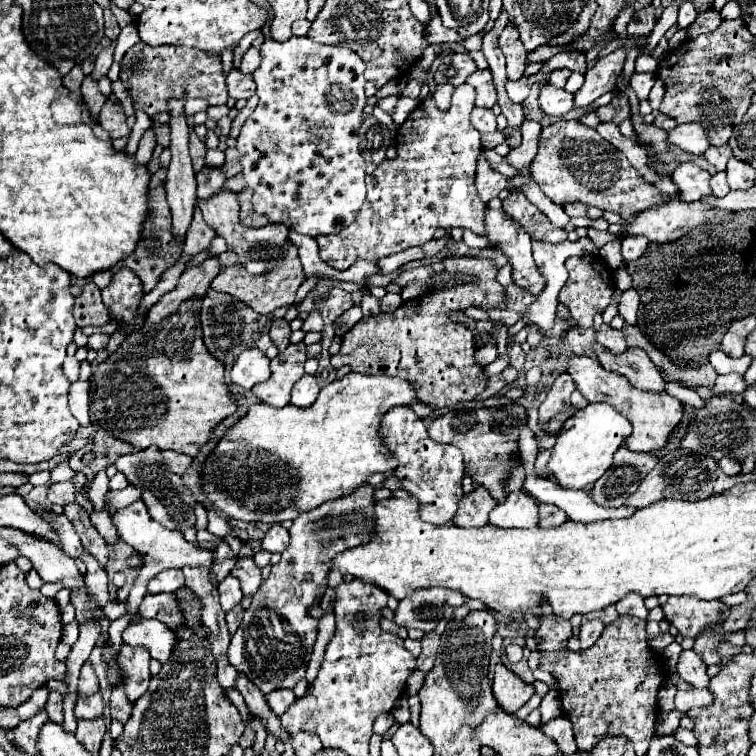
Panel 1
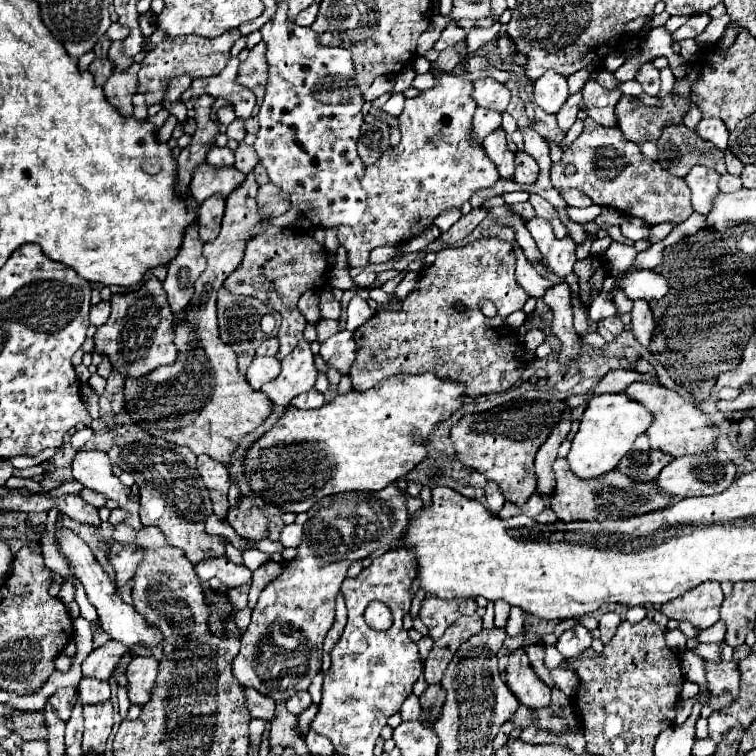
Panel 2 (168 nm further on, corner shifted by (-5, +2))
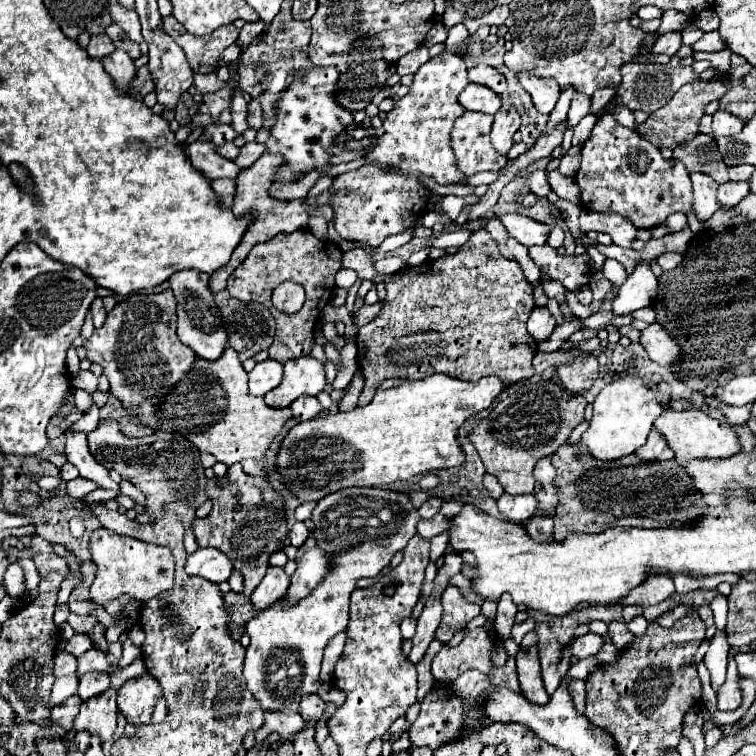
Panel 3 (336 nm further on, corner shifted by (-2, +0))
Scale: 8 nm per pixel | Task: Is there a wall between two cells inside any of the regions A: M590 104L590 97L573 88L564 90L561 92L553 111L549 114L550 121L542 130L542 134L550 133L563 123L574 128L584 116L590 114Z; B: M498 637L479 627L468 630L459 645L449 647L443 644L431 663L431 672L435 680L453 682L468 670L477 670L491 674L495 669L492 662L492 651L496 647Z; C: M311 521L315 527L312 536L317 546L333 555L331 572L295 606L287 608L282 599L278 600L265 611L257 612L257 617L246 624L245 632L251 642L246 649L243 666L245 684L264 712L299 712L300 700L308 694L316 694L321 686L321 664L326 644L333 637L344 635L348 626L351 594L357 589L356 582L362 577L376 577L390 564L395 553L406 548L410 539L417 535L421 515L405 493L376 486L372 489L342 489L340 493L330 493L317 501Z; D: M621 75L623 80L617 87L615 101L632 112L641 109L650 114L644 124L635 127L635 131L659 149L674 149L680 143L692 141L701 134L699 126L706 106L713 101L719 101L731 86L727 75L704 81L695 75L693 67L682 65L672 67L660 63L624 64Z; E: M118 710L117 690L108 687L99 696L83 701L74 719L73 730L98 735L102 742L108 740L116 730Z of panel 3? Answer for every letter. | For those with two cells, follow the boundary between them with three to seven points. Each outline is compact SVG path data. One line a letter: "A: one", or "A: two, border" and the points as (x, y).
A: two, border (576, 91), (571, 98), (567, 110), (566, 122)
B: one
C: one
D: two, border (698, 79), (686, 82), (667, 103), (650, 114)
E: one

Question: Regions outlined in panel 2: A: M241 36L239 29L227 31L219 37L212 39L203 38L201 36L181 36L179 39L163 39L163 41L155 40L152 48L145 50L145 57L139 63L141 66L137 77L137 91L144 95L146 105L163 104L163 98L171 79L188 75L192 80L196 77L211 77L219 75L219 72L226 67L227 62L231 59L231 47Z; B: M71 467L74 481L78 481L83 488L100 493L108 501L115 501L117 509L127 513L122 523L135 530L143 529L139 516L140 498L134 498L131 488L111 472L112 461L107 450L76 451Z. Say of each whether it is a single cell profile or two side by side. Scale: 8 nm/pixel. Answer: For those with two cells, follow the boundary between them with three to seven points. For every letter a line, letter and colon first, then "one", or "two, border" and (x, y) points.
A: one
B: one

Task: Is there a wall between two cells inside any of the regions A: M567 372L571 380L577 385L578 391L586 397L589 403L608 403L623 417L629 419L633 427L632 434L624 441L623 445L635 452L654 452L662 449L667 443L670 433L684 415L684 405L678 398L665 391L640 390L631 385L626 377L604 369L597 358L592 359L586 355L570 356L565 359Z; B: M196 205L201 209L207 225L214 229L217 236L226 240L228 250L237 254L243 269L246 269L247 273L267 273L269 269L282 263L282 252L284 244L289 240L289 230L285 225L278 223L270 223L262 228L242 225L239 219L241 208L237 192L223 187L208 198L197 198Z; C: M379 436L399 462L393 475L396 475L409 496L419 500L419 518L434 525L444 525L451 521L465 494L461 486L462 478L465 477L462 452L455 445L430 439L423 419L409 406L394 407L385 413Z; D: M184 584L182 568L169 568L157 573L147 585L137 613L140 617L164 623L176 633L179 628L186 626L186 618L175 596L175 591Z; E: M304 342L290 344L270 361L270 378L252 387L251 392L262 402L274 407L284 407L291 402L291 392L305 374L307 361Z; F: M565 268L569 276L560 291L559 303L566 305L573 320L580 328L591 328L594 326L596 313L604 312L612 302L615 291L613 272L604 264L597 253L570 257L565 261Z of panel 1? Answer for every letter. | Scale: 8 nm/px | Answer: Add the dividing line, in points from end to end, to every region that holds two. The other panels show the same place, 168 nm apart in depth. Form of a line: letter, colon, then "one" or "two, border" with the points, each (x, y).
A: one
B: one
C: one
D: two, border (146, 592), (160, 592), (174, 593)
E: one
F: one

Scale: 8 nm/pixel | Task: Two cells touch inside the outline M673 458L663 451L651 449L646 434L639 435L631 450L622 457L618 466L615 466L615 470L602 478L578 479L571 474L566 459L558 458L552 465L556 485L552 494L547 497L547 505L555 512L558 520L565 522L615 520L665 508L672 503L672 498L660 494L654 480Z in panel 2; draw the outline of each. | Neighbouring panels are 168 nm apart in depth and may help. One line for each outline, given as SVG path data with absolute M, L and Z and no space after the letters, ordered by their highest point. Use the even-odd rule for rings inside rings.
M641 434L633 442L631 450L615 466L615 470L637 483L650 483L673 458L663 451L651 449L646 434Z
M565 458L556 459L552 468L556 485L552 494L547 497L547 505L560 521L615 520L632 515L642 515L651 510L665 508L672 503L672 498L656 490L655 482L637 483L617 470L610 471L610 474L603 475L602 478L578 479L571 474Z

